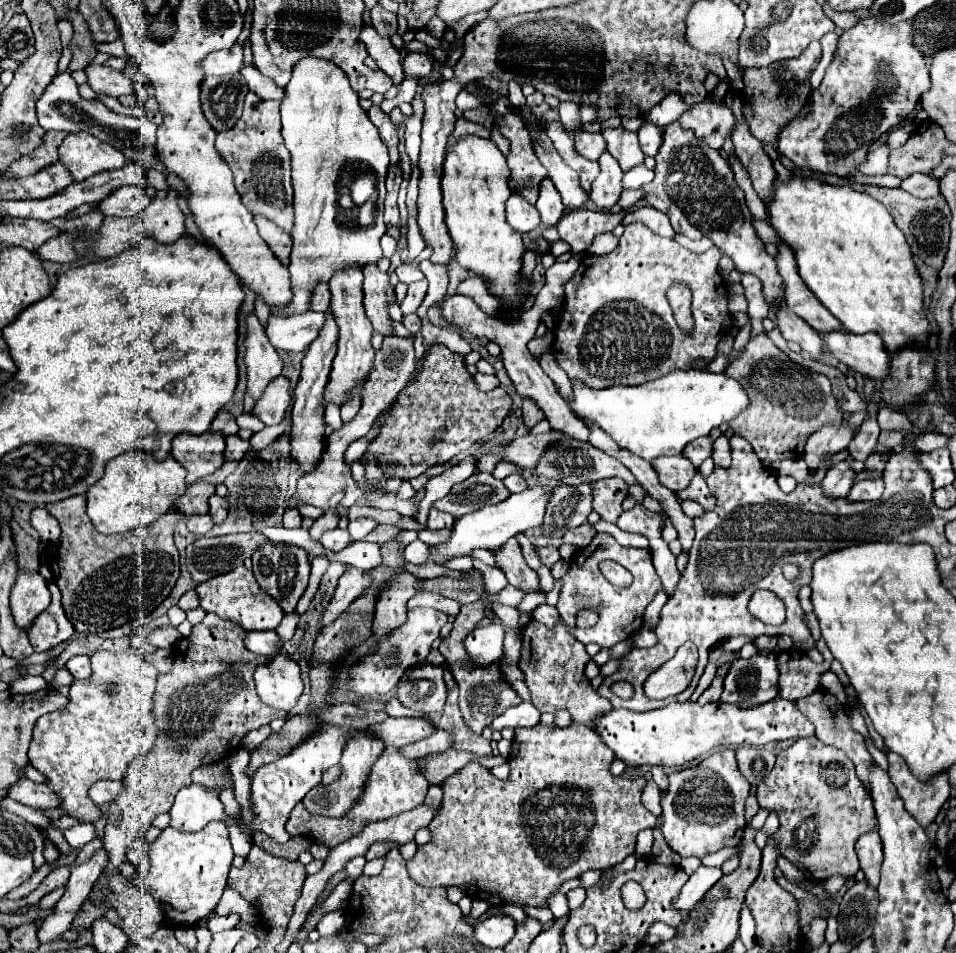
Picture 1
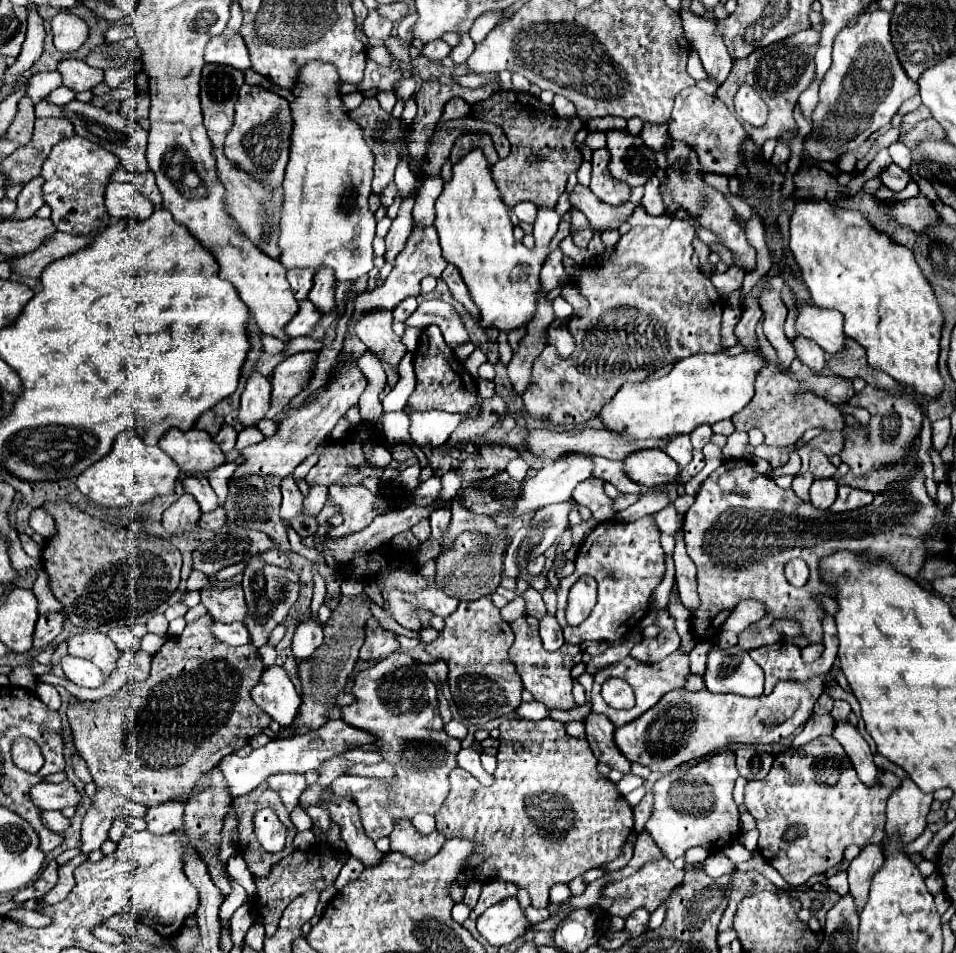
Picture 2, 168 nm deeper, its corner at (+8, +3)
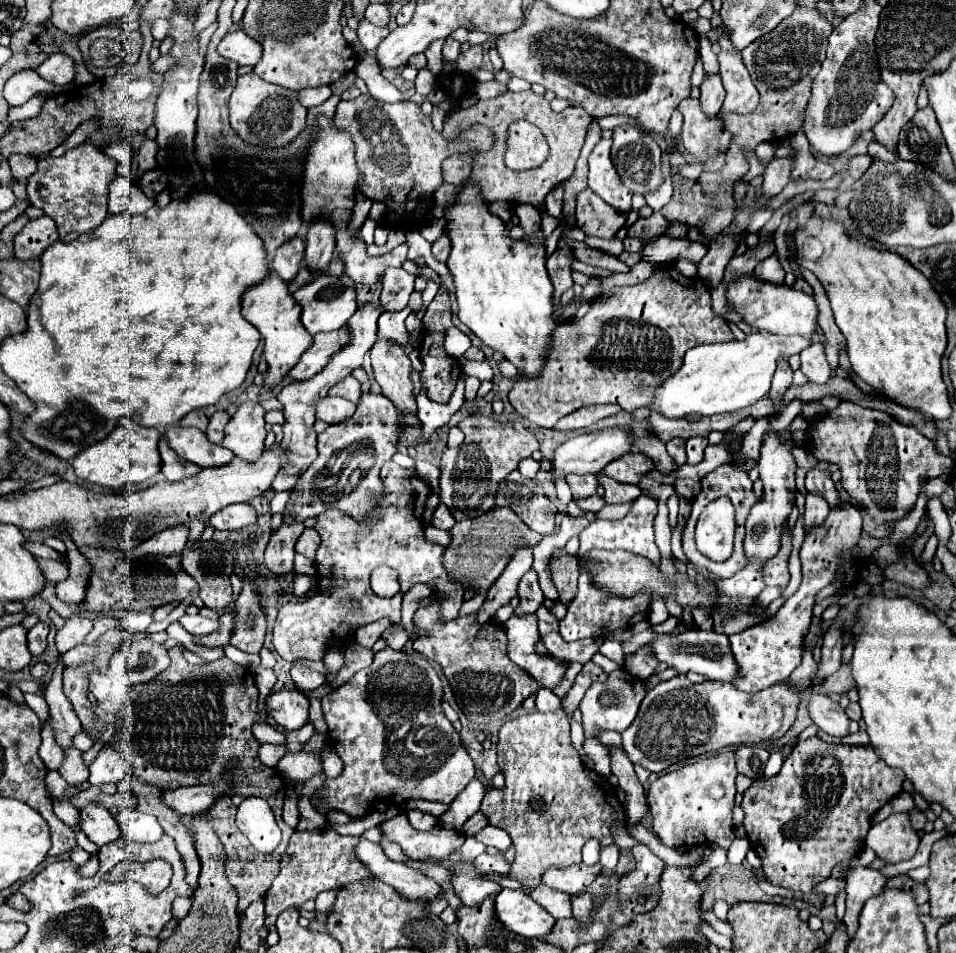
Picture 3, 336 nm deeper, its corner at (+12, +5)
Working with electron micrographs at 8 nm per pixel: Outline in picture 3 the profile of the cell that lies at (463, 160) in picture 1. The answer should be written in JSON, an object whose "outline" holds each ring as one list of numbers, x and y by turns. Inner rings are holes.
{"outline":[[466,183,458,194,453,212,449,210,445,216,446,225,448,221,450,228,446,230,446,234,452,242,452,252,446,264,454,276,456,298,458,298,458,318,482,340,484,346,502,352,504,358,510,360,524,376,534,378,542,372,546,354,550,350,552,332,558,326,558,322,554,320,552,282,548,280,548,272,546,272,544,246,530,244,528,240,512,240,506,234,504,222,494,214,490,214,489,203,478,195,480,188]]}

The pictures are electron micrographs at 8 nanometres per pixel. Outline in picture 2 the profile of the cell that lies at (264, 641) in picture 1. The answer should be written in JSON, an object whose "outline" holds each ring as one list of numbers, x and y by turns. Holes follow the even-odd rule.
{"outline":[[214,622,212,624,212,632,218,636,218,640,222,640,226,644,234,644,234,646,240,646,240,644,248,644,250,642,250,634,246,630,248,628,242,622,234,622,234,624]]}

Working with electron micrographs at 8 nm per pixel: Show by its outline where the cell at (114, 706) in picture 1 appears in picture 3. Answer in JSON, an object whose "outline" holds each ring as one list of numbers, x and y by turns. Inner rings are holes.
{"outline":[[72,614,64,620,64,626,56,632,56,648,60,654,84,642,86,634,92,630,92,622,80,614]]}

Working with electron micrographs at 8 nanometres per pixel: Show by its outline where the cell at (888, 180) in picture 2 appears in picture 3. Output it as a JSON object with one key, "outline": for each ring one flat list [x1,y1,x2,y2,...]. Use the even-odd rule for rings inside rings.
{"outline":[[858,154,858,156,852,156,850,162,848,162,848,174,852,178,860,178,862,172,866,172,870,166,870,156,868,154]]}

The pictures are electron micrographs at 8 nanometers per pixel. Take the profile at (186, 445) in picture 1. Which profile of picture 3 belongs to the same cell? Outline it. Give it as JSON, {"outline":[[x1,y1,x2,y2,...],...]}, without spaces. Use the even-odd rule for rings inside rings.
{"outline":[[166,428,168,444,174,452,178,452,184,460,200,466,200,468,216,468,230,464,234,458,234,452,228,452,226,448,212,444,206,440,206,434,198,428]]}

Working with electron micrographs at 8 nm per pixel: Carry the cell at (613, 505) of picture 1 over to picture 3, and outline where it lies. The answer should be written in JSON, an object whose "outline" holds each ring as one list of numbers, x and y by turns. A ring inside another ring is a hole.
{"outline":[[570,476,568,478,570,482,570,488,572,488,572,496,574,500,580,500,580,498,586,498,590,494,596,492,596,476]]}

